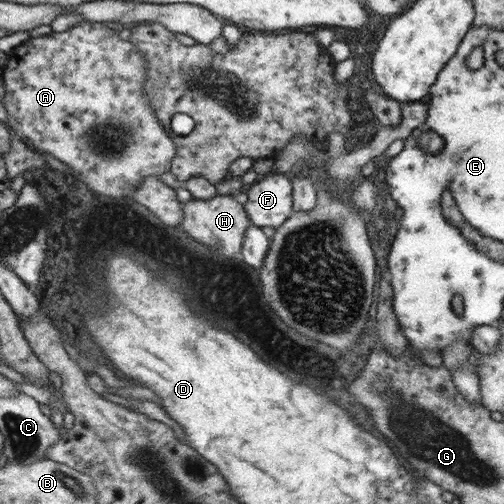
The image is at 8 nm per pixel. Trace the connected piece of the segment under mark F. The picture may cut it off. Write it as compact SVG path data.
M271 171L244 187L247 200L243 204L253 226L272 231L291 214L291 185L283 172Z

